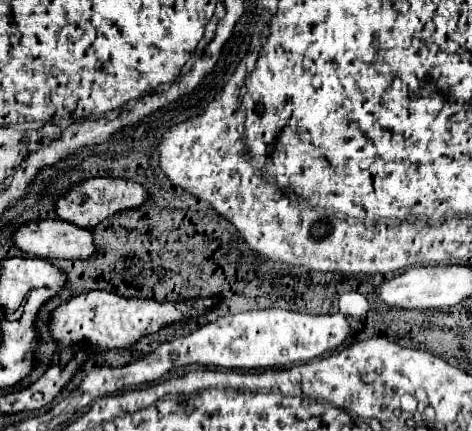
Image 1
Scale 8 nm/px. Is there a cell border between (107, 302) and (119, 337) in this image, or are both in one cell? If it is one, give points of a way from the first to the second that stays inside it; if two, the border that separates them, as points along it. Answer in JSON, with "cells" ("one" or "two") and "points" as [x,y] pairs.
{"cells":"one","points":[[107,321]]}

